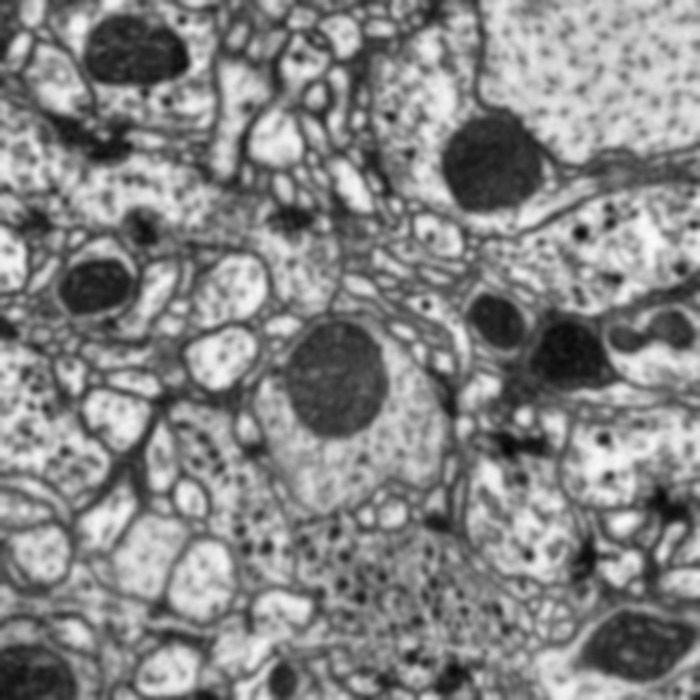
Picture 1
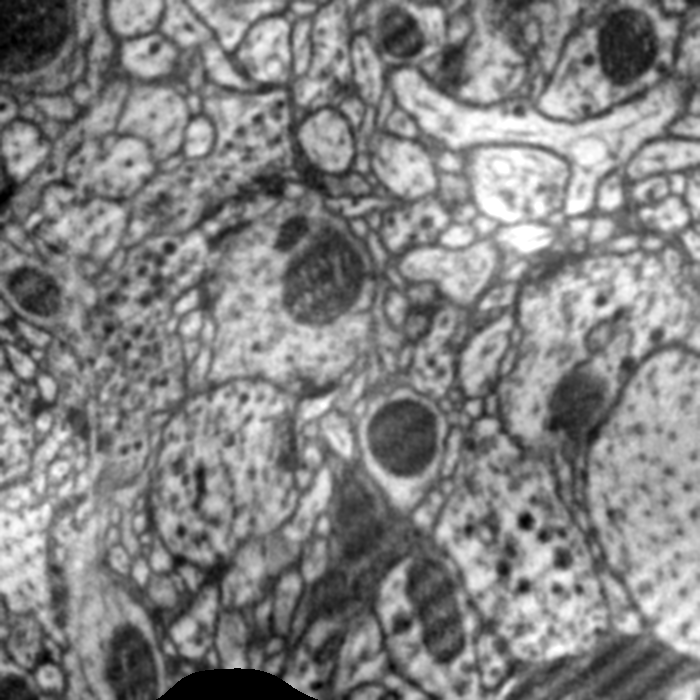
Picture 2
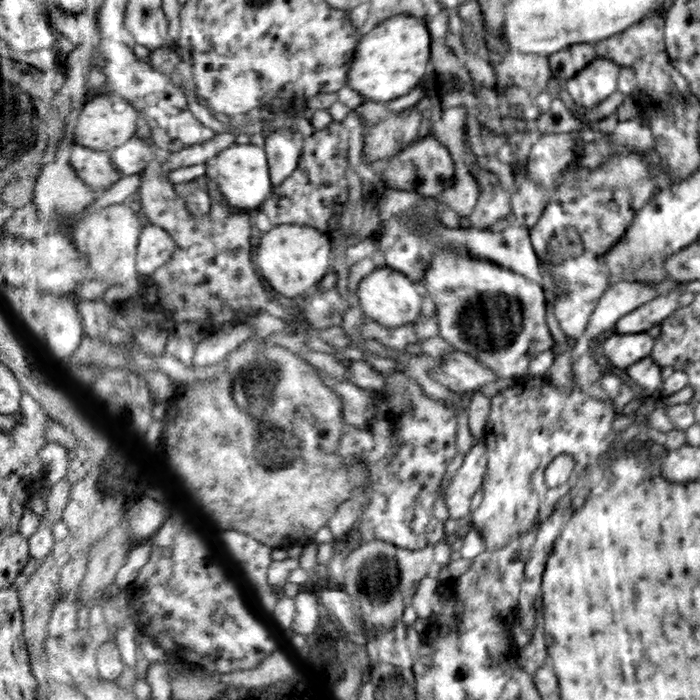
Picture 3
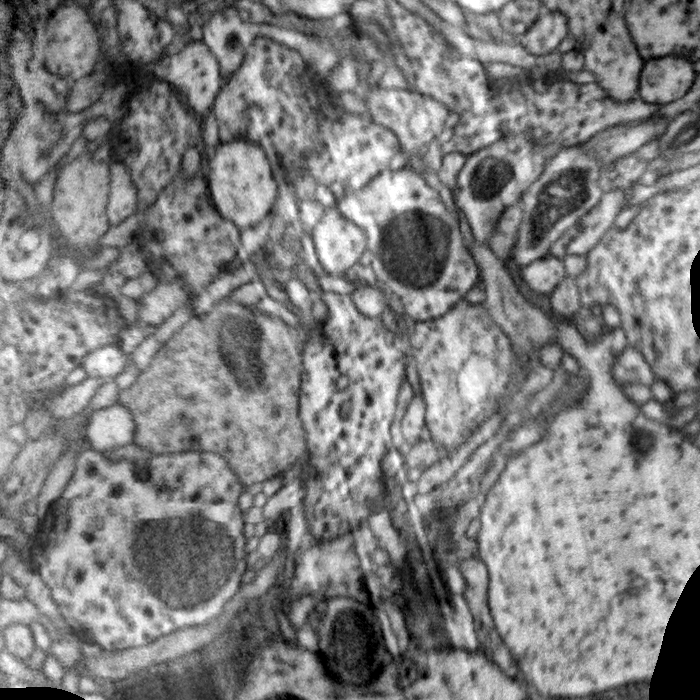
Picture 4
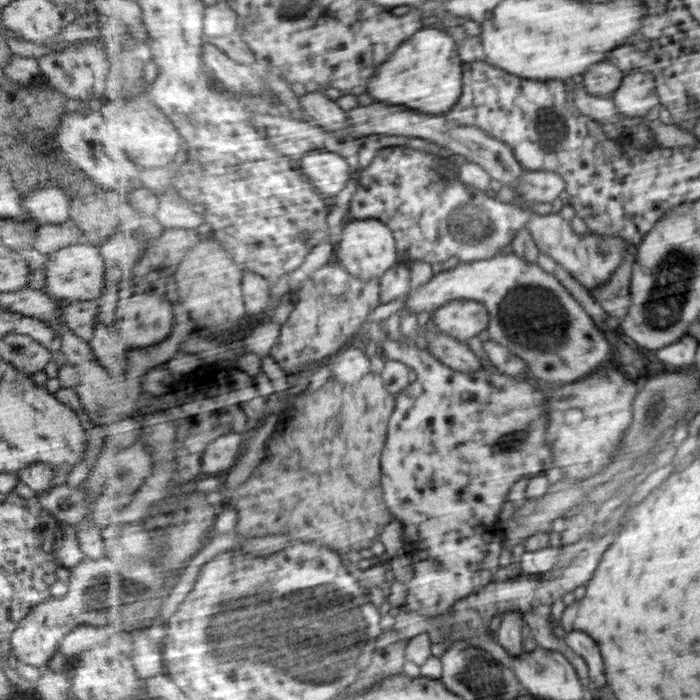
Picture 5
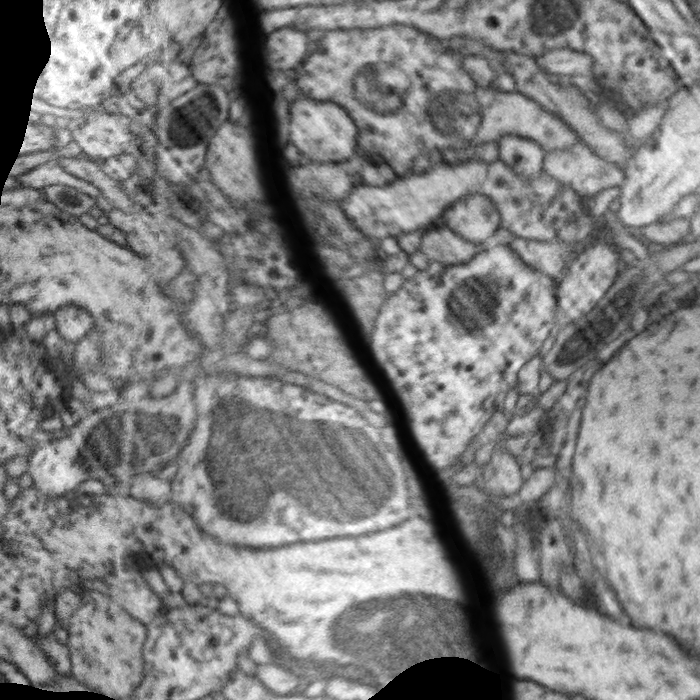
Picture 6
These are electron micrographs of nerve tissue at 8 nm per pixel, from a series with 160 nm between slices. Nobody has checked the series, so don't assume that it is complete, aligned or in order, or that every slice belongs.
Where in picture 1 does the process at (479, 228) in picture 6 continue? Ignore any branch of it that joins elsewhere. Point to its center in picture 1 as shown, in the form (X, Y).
(237, 287)

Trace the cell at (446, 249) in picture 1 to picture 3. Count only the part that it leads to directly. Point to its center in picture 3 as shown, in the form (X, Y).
(471, 475)

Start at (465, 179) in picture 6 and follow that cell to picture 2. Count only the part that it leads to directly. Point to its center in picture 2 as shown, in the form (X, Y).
(518, 184)

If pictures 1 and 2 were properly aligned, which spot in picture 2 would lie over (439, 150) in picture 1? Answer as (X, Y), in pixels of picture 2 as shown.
(584, 336)

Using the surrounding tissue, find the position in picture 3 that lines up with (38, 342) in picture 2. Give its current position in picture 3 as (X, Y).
(44, 415)

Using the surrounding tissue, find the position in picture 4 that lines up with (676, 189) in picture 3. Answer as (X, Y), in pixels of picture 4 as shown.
(604, 128)

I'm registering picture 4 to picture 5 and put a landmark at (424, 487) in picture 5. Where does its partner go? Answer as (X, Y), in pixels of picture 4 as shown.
(328, 421)

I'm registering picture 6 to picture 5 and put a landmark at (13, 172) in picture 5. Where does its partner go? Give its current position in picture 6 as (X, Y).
(71, 61)

